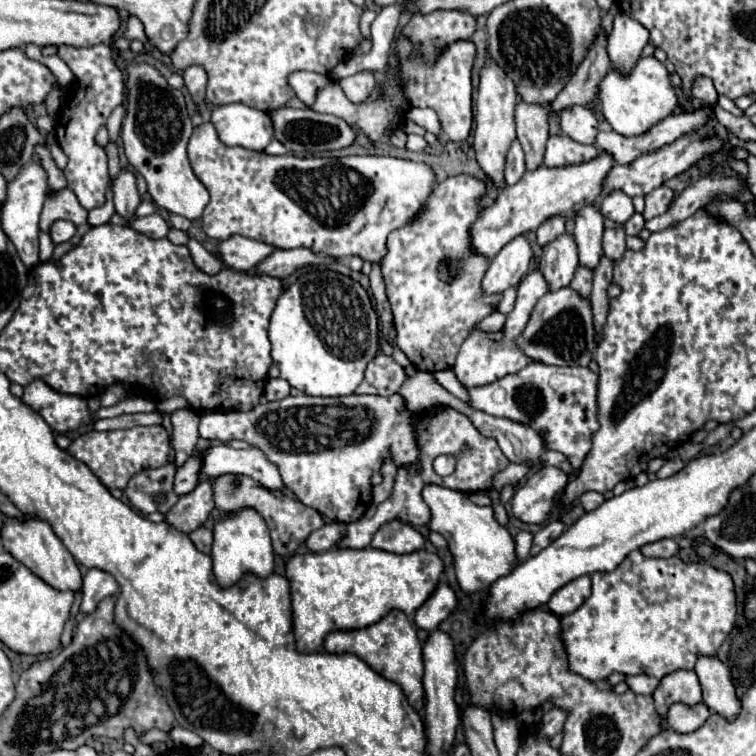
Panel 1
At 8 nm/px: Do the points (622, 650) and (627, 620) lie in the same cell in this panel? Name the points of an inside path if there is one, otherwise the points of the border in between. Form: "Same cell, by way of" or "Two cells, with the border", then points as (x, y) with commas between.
Same cell, by way of (626, 635)

